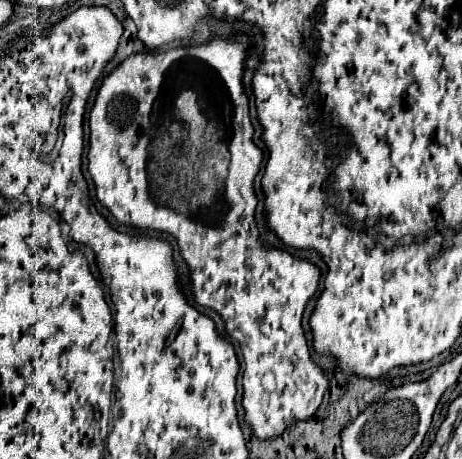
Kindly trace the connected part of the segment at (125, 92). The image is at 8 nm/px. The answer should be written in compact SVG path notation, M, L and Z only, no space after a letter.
M215 37L209 43L193 45L193 47L179 47L179 49L169 49L157 55L131 55L127 57L115 71L111 71L105 79L103 85L97 93L89 127L91 127L91 149L89 149L89 173L95 181L95 193L97 199L111 211L111 215L125 225L133 225L143 231L163 231L175 237L179 243L179 249L183 257L187 259L191 267L191 281L193 281L193 295L199 305L215 309L227 323L227 333L231 339L237 339L243 351L245 359L245 376L243 377L243 399L242 405L245 410L245 419L251 425L253 433L259 439L269 439L273 435L281 435L293 421L309 419L315 415L317 407L321 405L321 399L329 387L329 379L321 371L319 365L313 365L303 327L301 327L301 315L305 311L305 305L309 297L316 291L320 281L320 271L313 263L297 259L289 253L283 253L279 249L269 249L261 245L257 223L255 223L255 209L257 209L257 197L253 191L253 179L259 171L263 152L253 143L253 125L249 117L249 105L247 105L247 95L243 91L241 75L243 75L243 65L245 65L245 49L251 45L247 37L237 37L233 41L225 41Z

